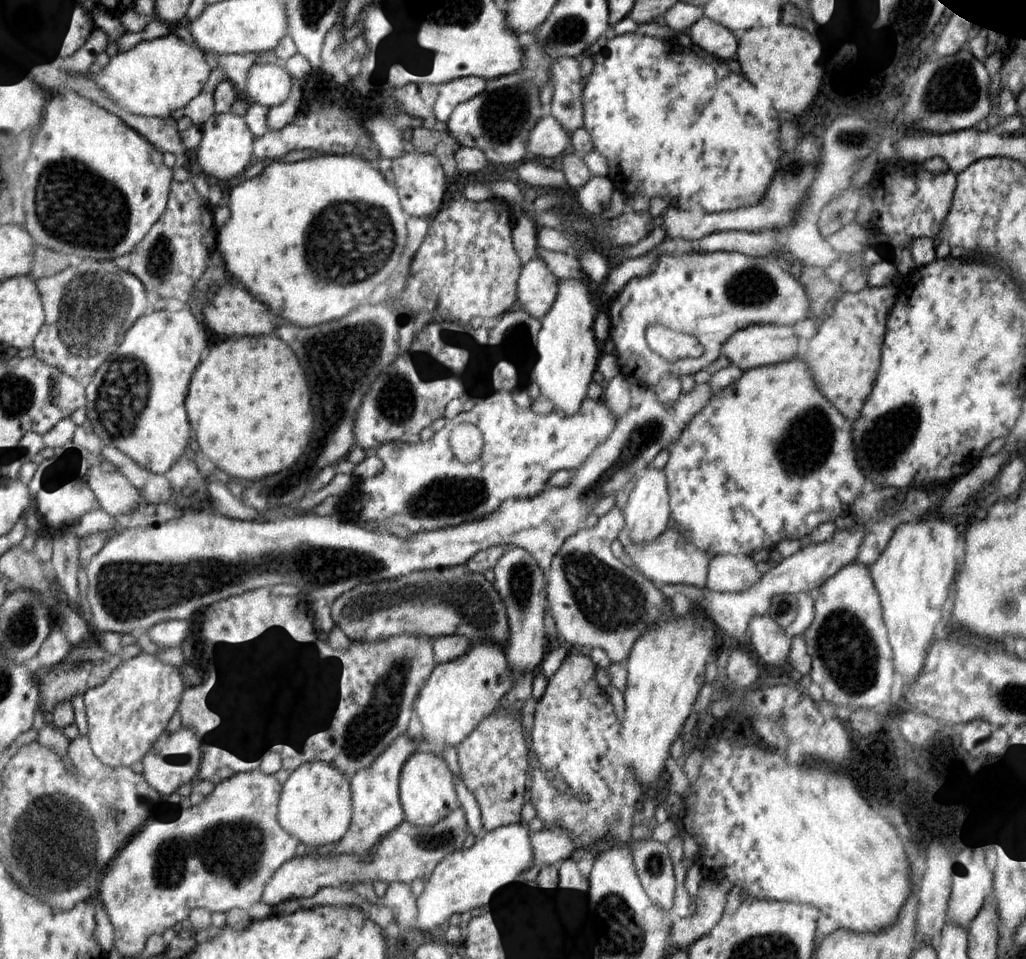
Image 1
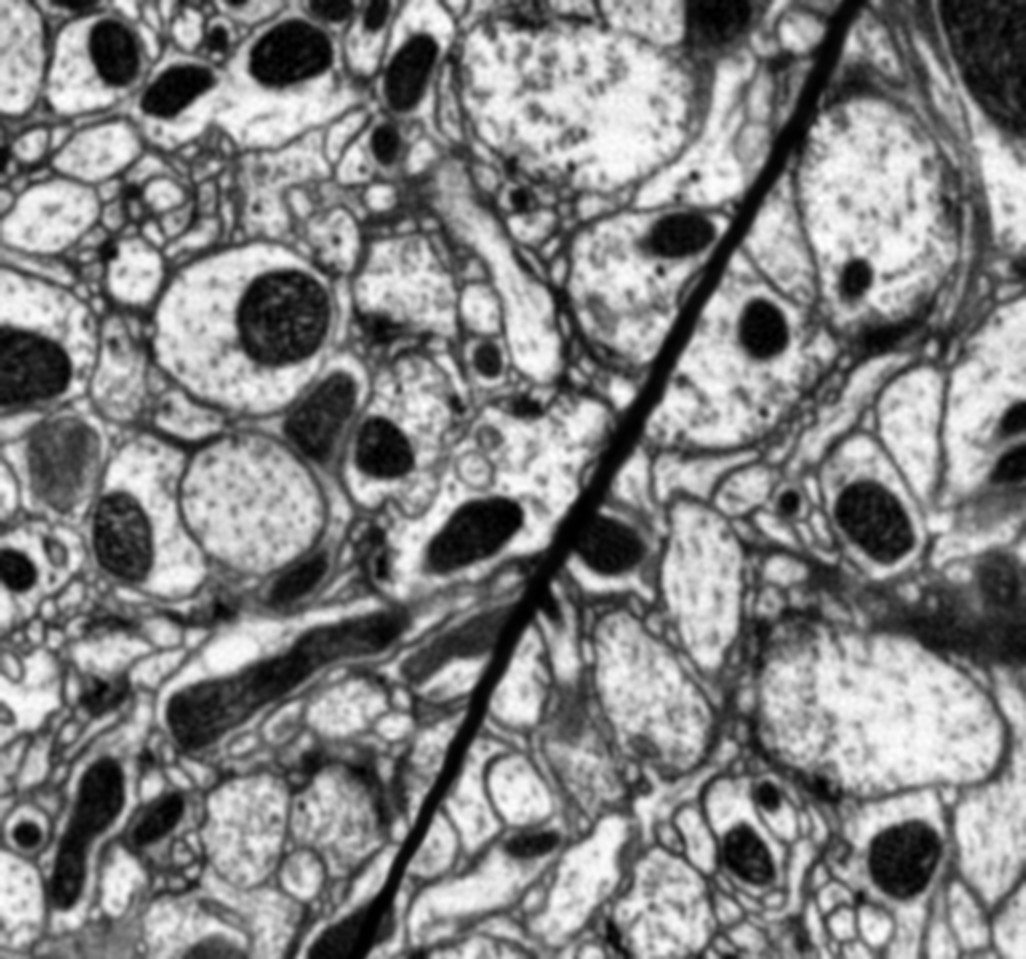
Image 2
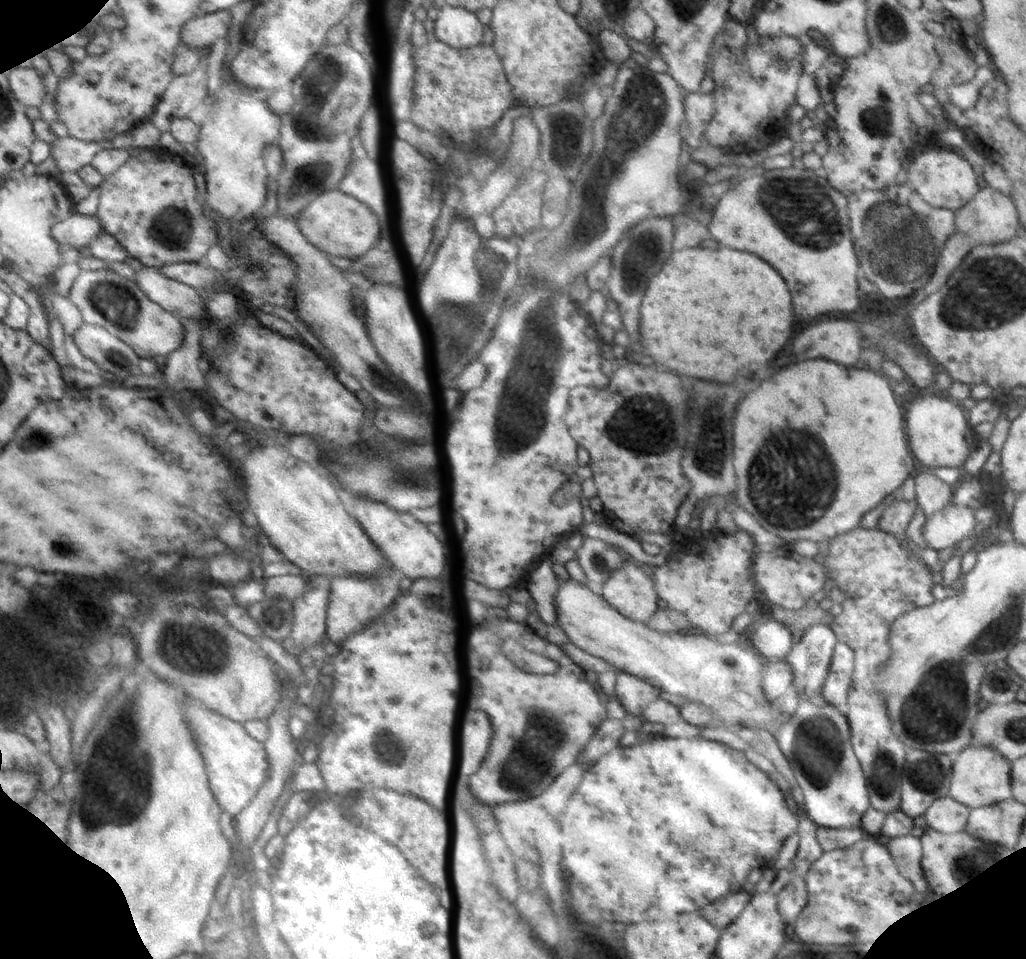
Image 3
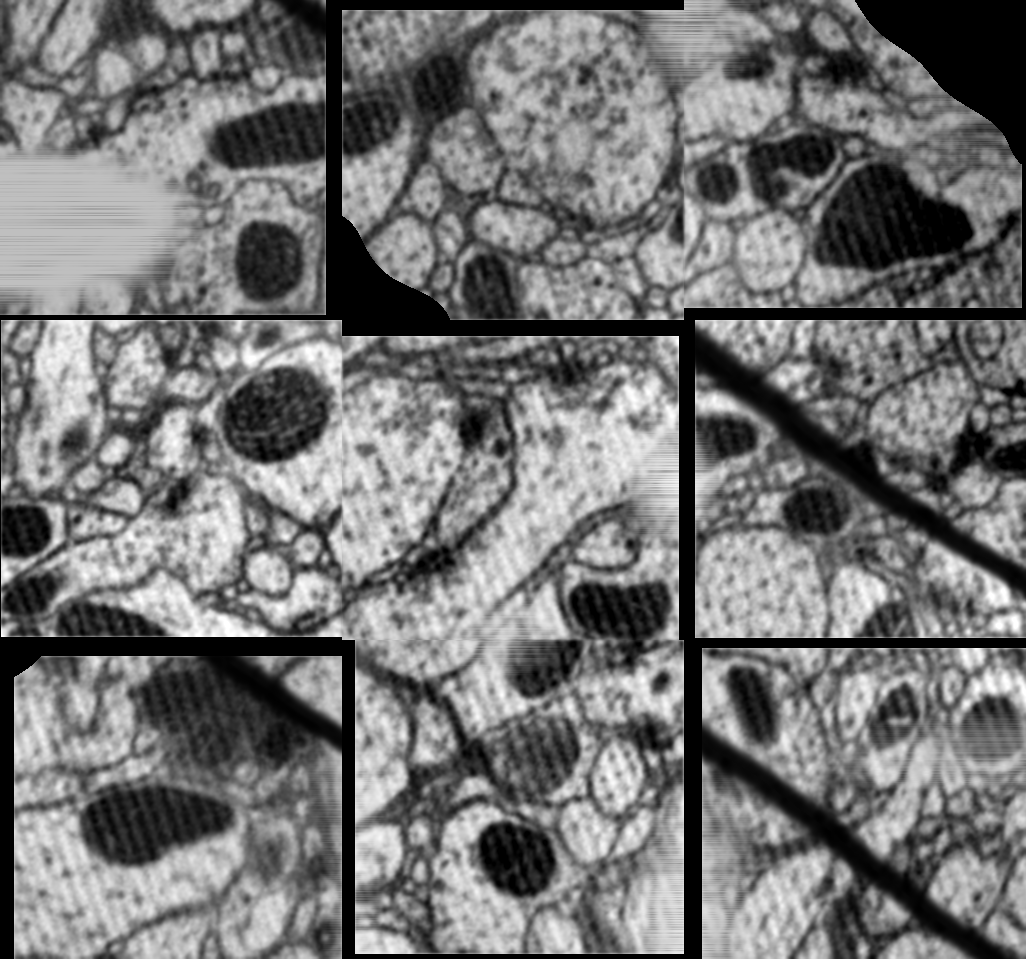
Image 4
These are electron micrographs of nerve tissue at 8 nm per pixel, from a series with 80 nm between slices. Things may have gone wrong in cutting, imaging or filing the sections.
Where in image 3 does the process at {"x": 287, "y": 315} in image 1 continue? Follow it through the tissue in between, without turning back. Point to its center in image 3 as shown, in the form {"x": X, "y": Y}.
{"x": 843, "y": 445}

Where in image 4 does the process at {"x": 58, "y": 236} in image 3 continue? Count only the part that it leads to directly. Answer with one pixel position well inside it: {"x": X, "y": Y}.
{"x": 969, "y": 652}

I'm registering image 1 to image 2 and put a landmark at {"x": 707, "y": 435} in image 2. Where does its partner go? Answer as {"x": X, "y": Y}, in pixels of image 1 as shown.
{"x": 727, "y": 519}

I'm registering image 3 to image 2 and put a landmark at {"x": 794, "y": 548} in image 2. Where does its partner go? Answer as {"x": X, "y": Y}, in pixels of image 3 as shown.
{"x": 238, "y": 581}

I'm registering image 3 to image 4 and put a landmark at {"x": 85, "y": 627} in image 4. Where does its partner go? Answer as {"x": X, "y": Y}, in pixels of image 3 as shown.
{"x": 929, "y": 714}

